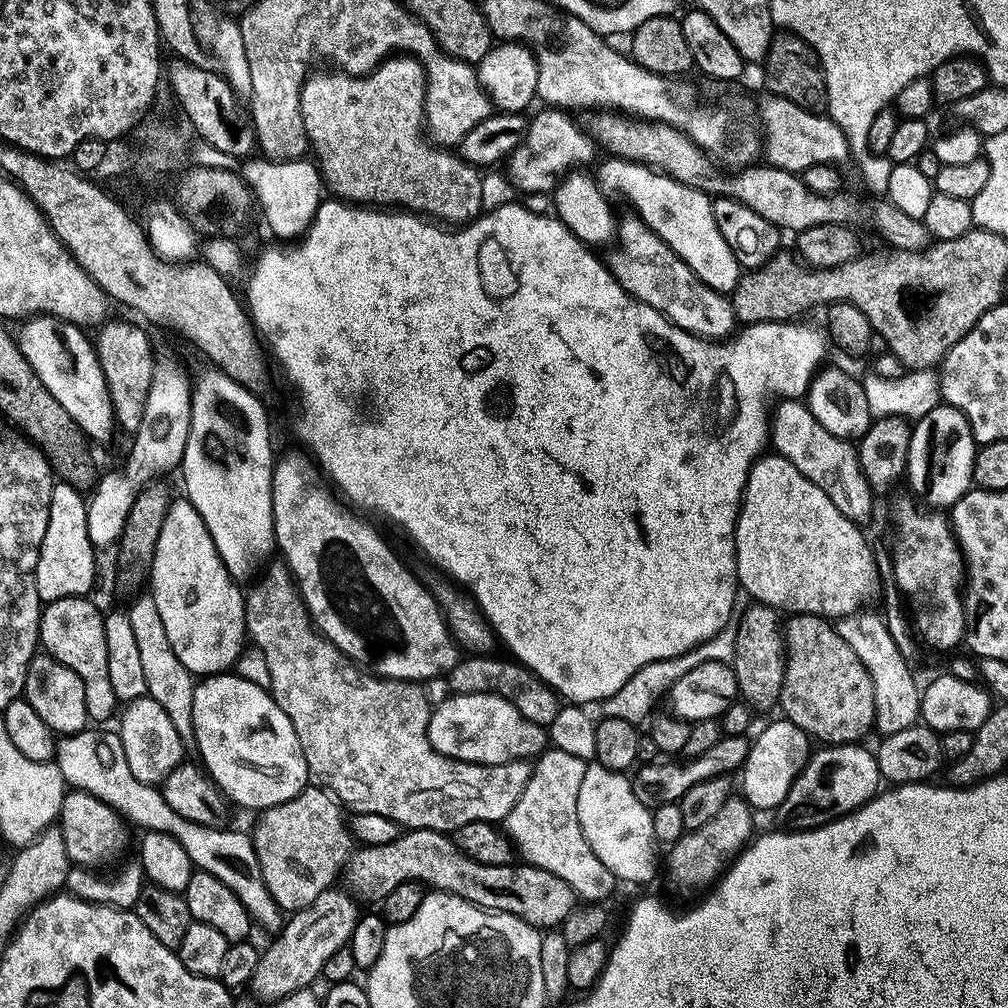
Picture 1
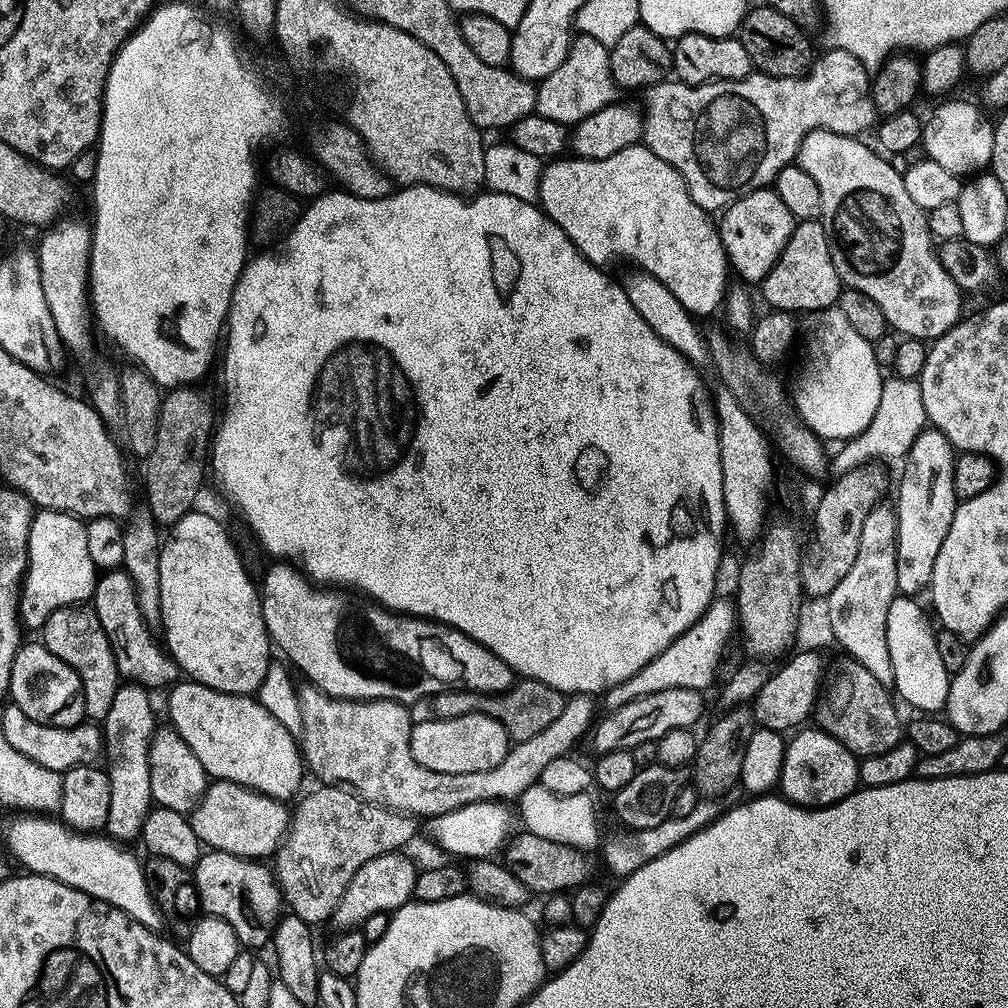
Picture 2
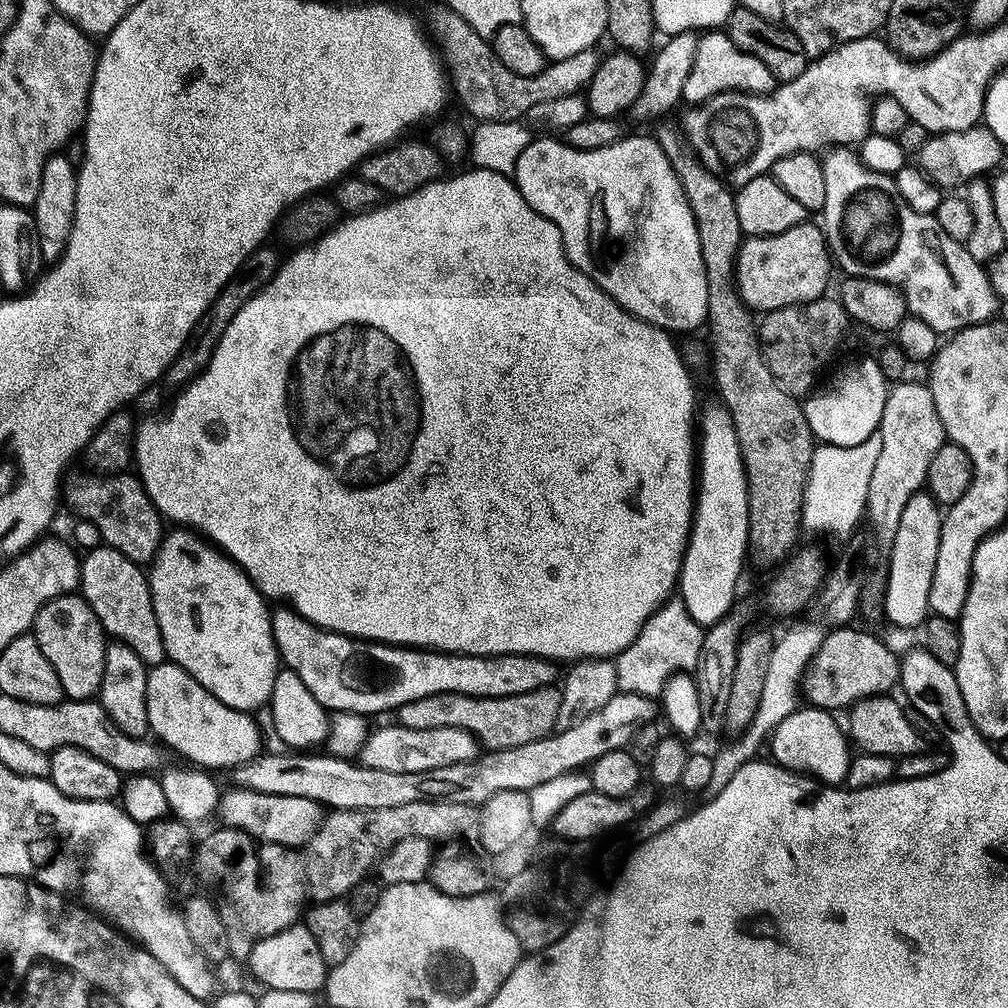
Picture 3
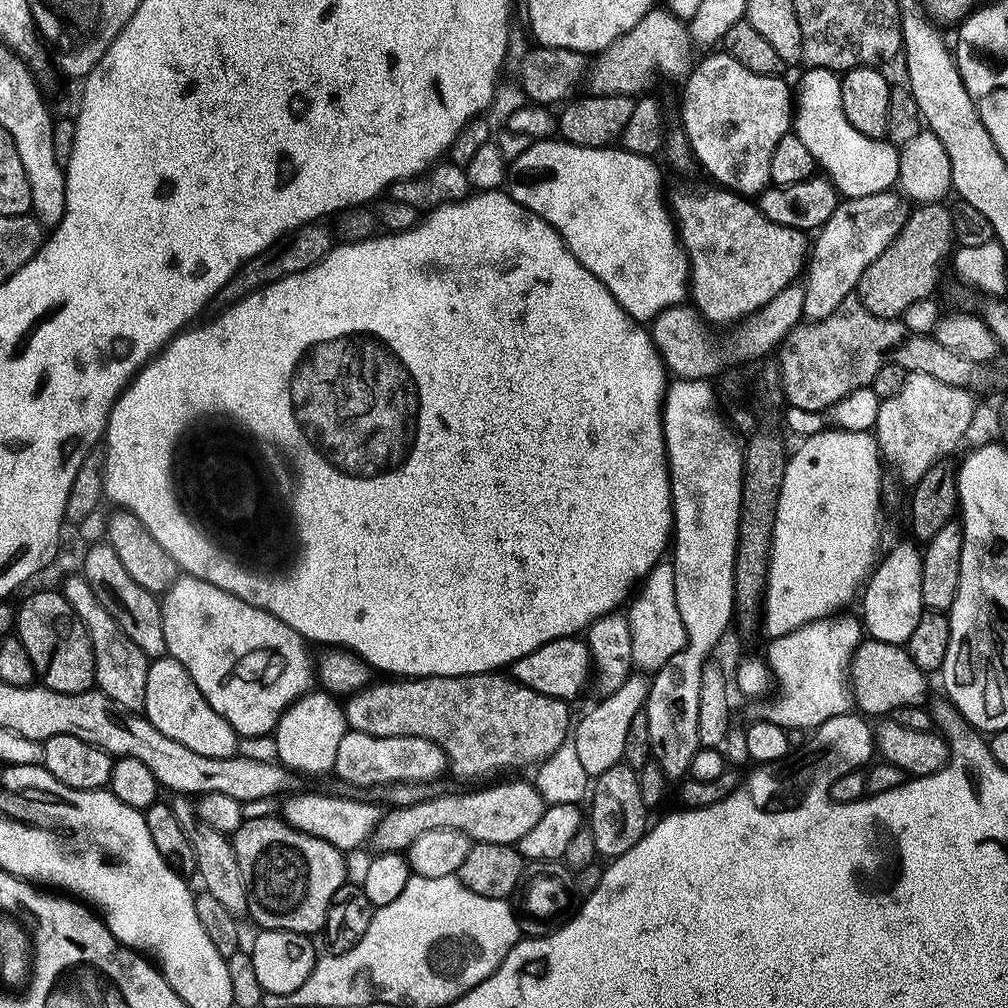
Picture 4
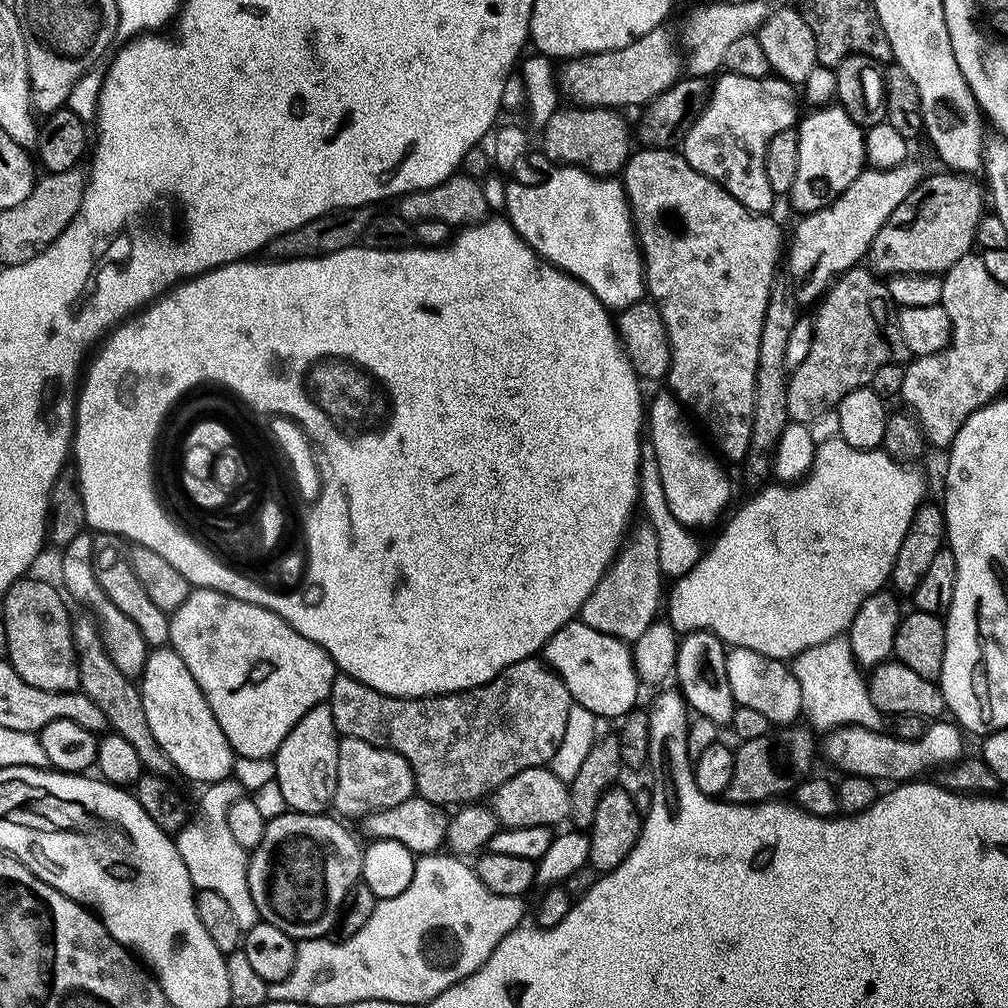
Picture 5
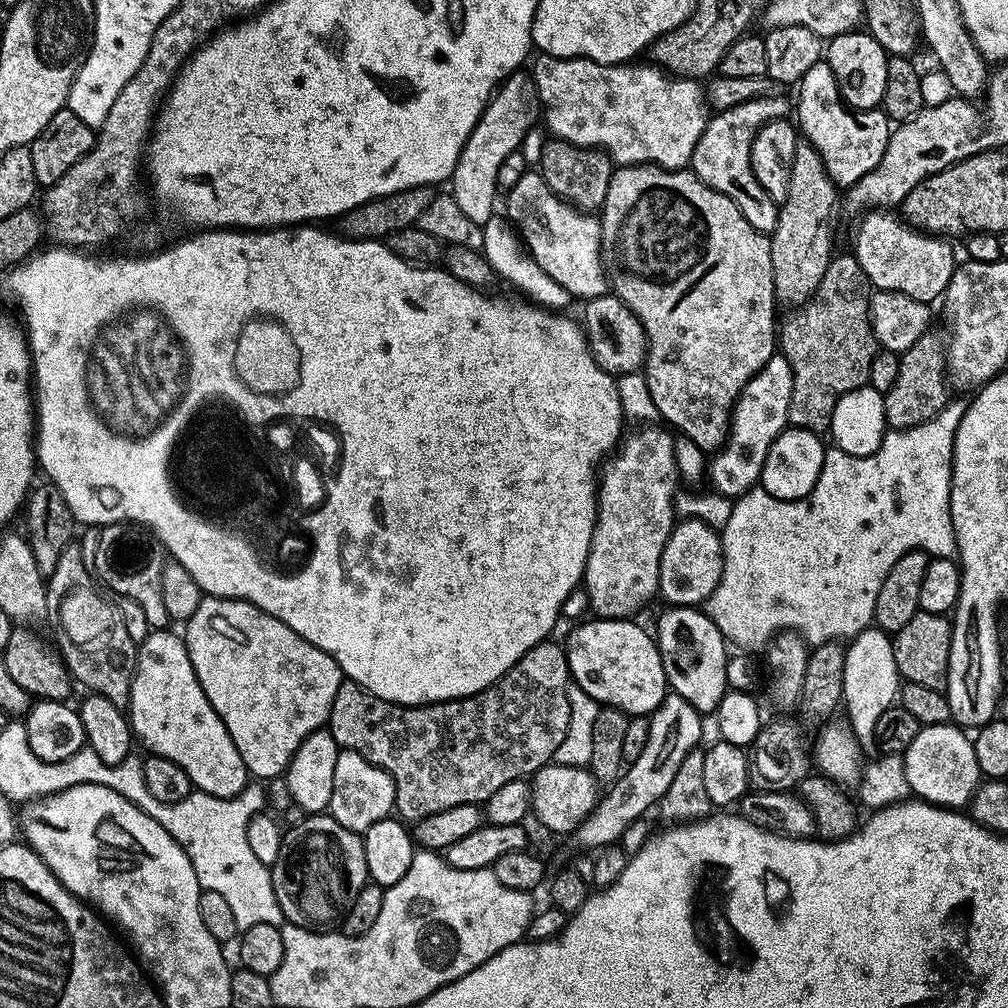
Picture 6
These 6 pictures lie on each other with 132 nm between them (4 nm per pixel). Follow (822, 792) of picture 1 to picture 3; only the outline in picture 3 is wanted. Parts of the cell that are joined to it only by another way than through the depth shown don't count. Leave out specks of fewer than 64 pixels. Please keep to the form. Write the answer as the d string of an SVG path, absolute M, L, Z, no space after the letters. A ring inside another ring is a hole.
M802 706L791 712L769 737L771 759L793 772L811 776L823 785L841 785L849 771L852 752L843 727L838 726L833 716L829 709L811 706Z

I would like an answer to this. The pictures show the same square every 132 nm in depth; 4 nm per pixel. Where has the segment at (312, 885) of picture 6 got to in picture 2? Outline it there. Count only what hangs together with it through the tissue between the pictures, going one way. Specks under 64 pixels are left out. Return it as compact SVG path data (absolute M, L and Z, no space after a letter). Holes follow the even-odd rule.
M205 851L201 855L194 869L194 884L196 880L196 896L200 899L200 912L222 918L224 922L230 922L234 929L234 934L238 934L241 945L248 950L257 950L264 943L266 945L273 939L273 929L277 921L282 916L282 911L286 901L283 892L280 891L280 885L276 883L276 874L267 863L260 860L247 860L244 856L235 856L225 852Z

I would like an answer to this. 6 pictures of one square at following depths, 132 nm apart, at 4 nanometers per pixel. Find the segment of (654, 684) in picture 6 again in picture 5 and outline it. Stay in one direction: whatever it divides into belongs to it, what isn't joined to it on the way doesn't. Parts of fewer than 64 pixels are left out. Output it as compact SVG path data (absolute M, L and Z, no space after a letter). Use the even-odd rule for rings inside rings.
M577 618L559 628L544 643L542 656L548 667L560 677L566 690L570 690L575 703L590 710L598 718L623 718L637 707L636 691L642 688L636 677L632 651L625 641L610 634L602 634L594 630L594 626L586 626Z

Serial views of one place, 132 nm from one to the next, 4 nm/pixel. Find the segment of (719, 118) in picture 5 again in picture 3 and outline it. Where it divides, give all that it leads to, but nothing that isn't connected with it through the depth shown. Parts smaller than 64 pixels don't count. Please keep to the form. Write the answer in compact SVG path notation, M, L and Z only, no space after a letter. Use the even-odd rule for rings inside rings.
M708 30L696 41L694 64L686 77L684 100L695 106L719 92L751 92L767 94L777 87L775 74L758 58L744 53L730 40L724 30Z

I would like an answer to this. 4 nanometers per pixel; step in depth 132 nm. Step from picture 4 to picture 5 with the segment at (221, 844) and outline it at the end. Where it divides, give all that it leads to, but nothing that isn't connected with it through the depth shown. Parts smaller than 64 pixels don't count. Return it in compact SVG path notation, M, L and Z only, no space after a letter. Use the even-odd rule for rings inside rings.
M99 642L81 643L78 648L78 659L80 661L78 666L79 691L89 696L98 706L98 710L102 710L102 714L106 714L111 731L115 735L126 738L126 742L130 742L130 746L134 746L134 750L138 750L138 758L151 775L165 778L175 777L177 775L176 768L162 750L162 746L158 746L158 742L154 738L154 730L150 730L150 722L146 722L146 710L142 706L139 687L129 677L124 676L114 666L114 662L110 662L103 644Z

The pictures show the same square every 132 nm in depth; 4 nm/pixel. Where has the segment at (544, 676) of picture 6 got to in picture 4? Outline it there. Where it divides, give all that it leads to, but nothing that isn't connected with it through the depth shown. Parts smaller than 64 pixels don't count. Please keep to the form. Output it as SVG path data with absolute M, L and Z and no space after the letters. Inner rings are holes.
M503 671L479 672L478 674L470 674L469 676L413 676L411 678L380 678L380 681L369 683L367 687L358 692L349 695L343 701L343 710L345 714L345 722L347 727L353 732L361 732L362 734L370 734L378 738L398 738L399 736L413 736L414 738L424 738L430 742L434 742L446 754L448 759L447 771L453 772L460 780L476 780L472 782L480 782L483 776L492 776L495 772L508 772L504 774L512 774L515 768L528 768L543 764L546 758L550 758L550 754L554 754L554 750L558 750L558 746L562 746L564 740L570 736L570 722L568 724L568 708L569 701L559 700L558 698L550 698L546 694L538 694L538 690L530 690L530 686L522 686L511 675L505 674Z

